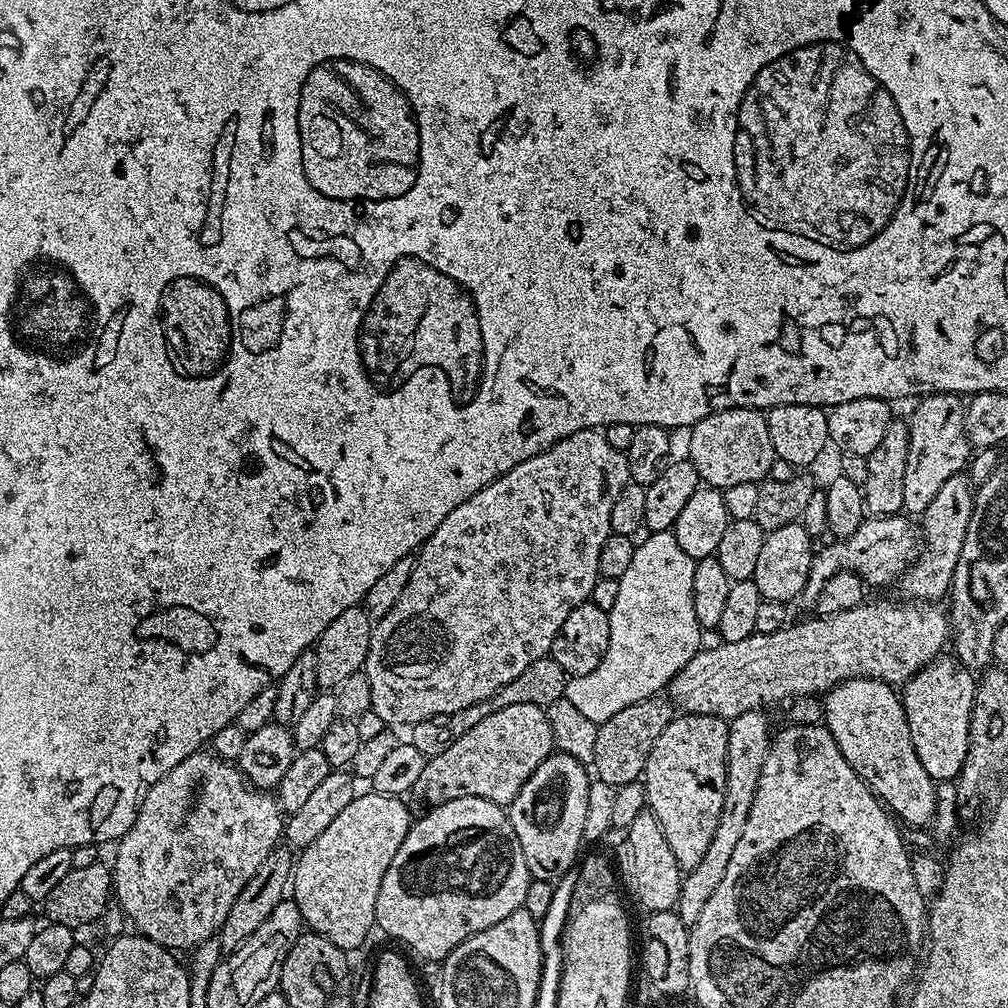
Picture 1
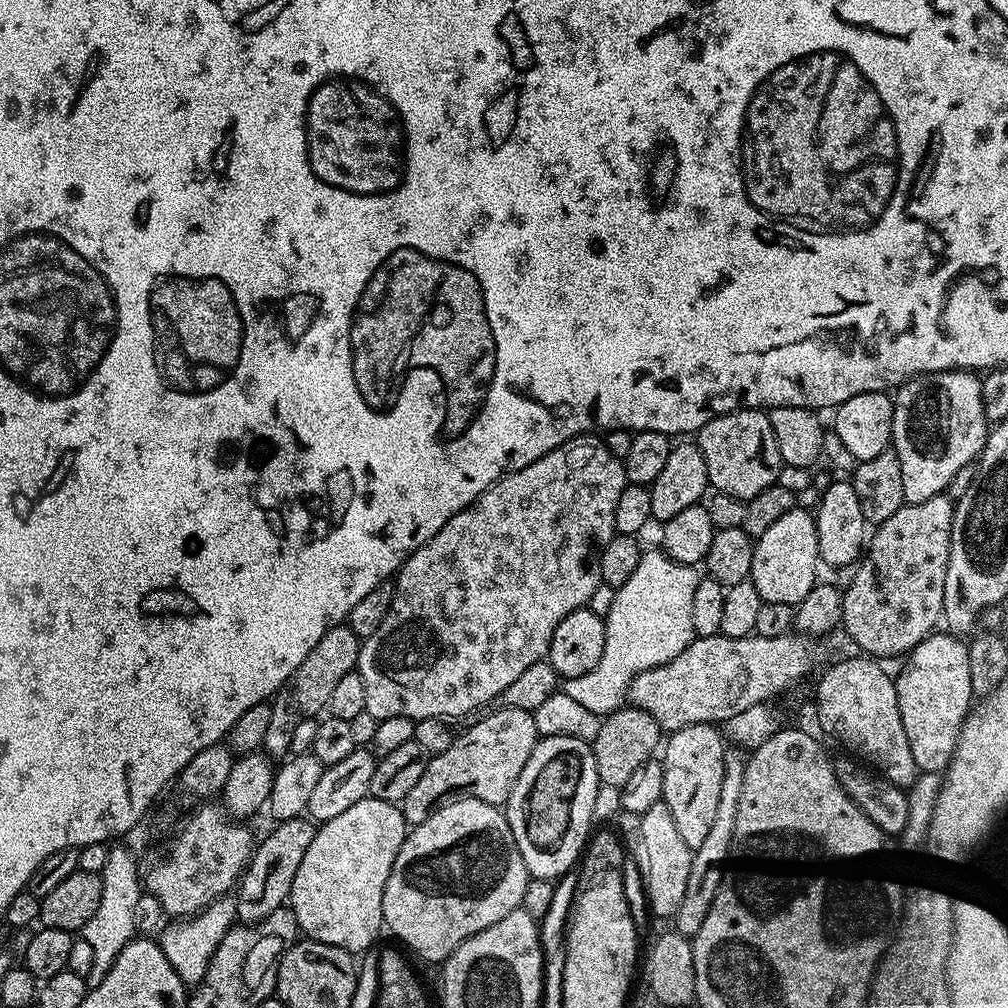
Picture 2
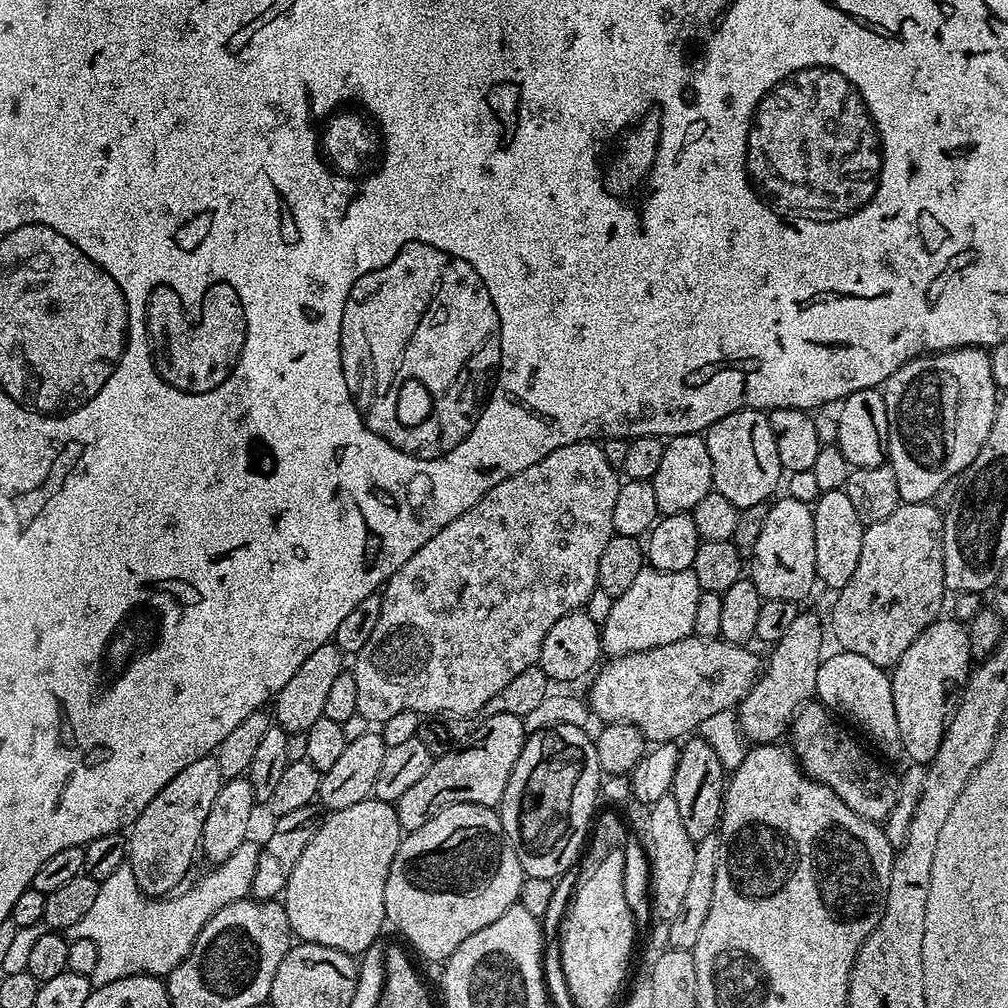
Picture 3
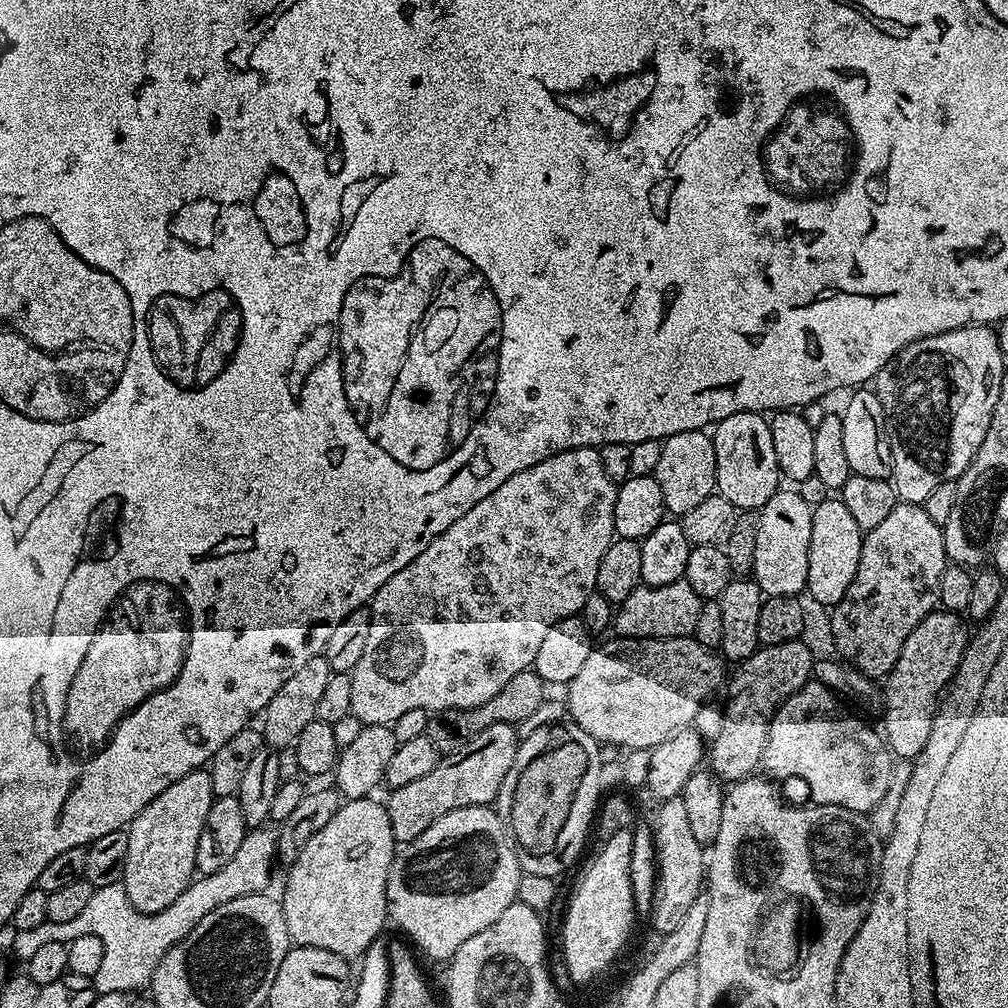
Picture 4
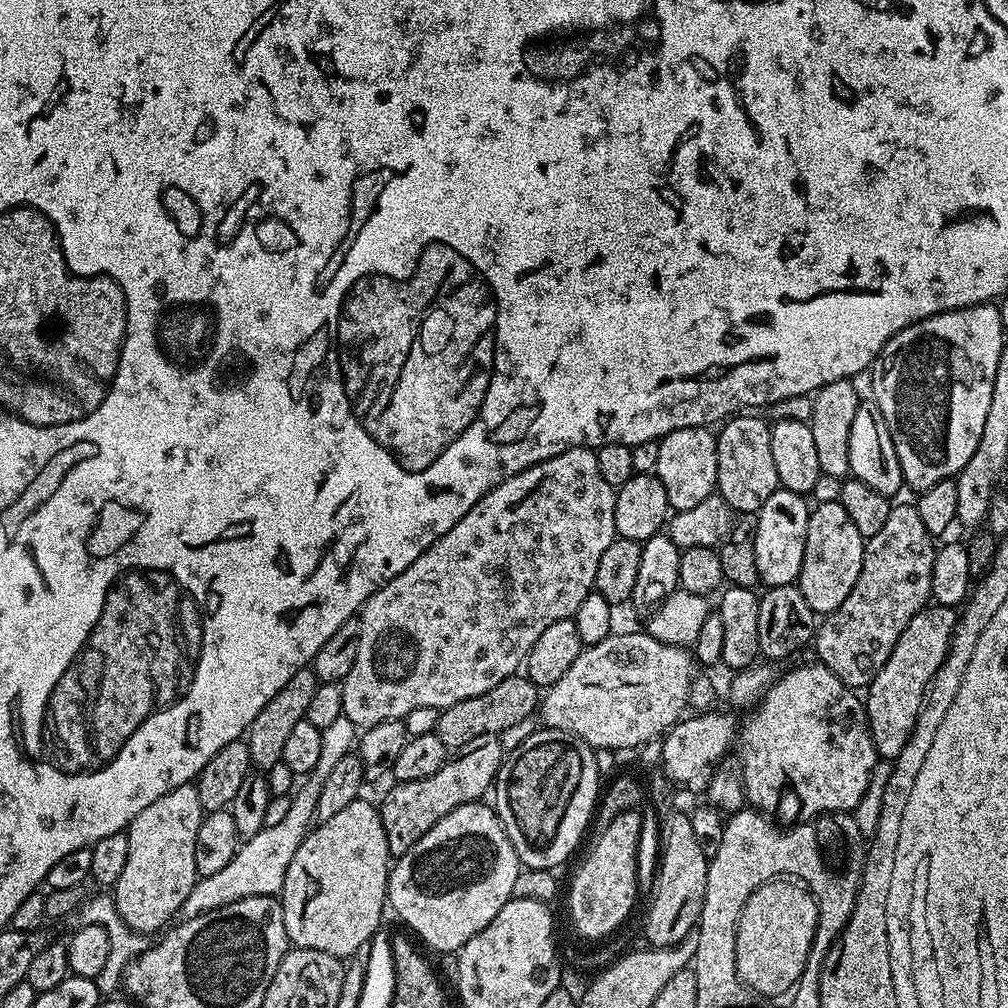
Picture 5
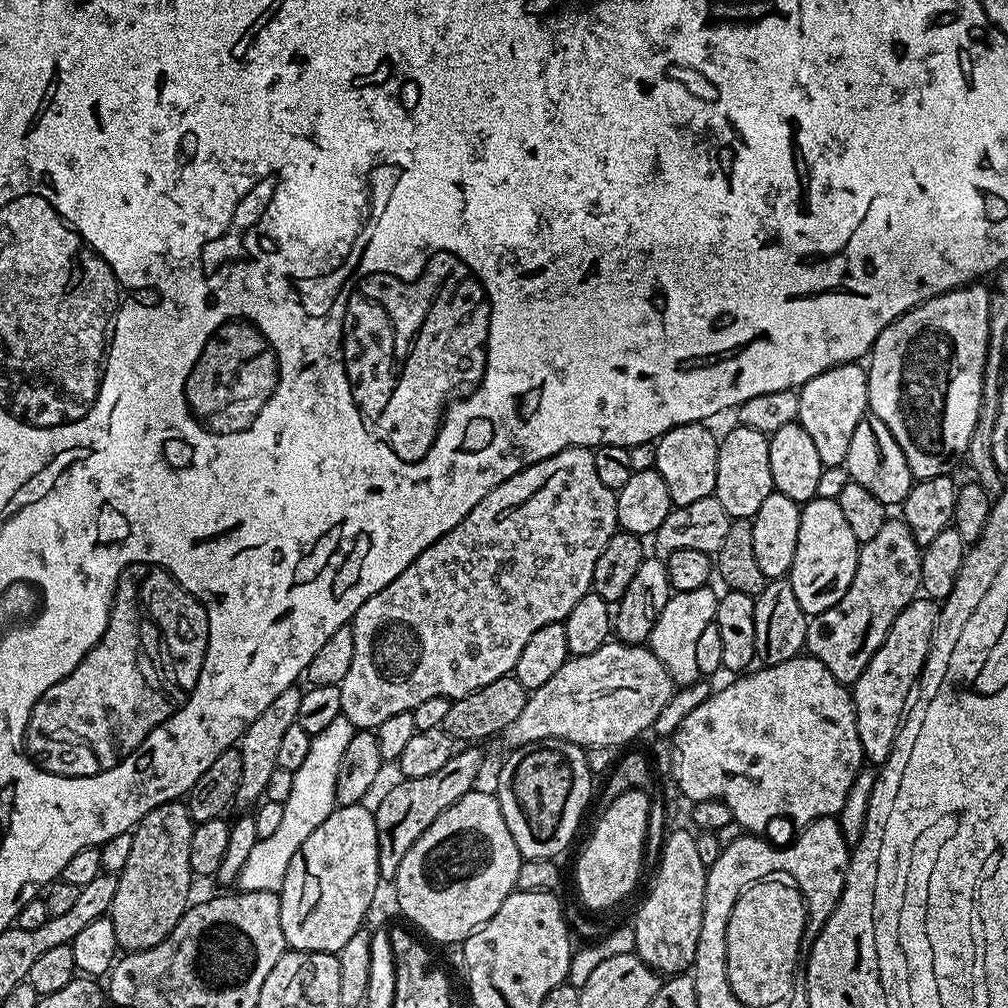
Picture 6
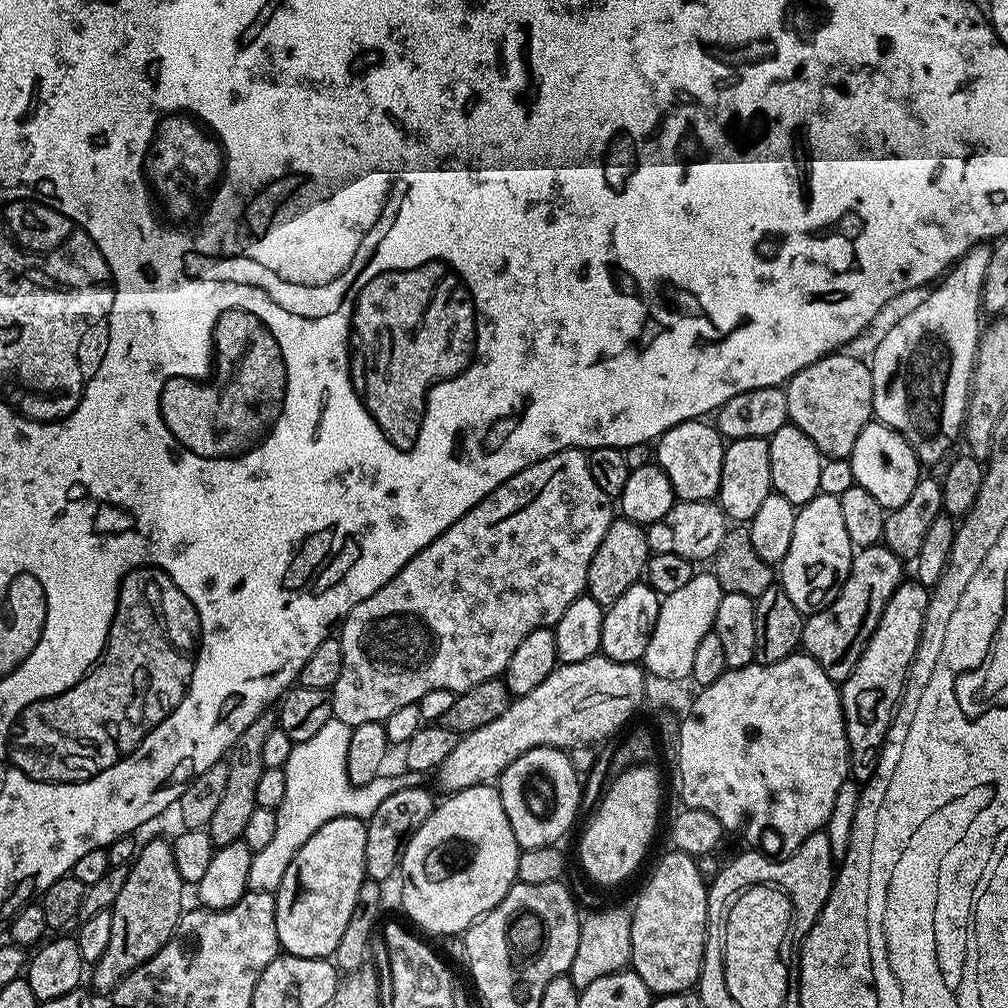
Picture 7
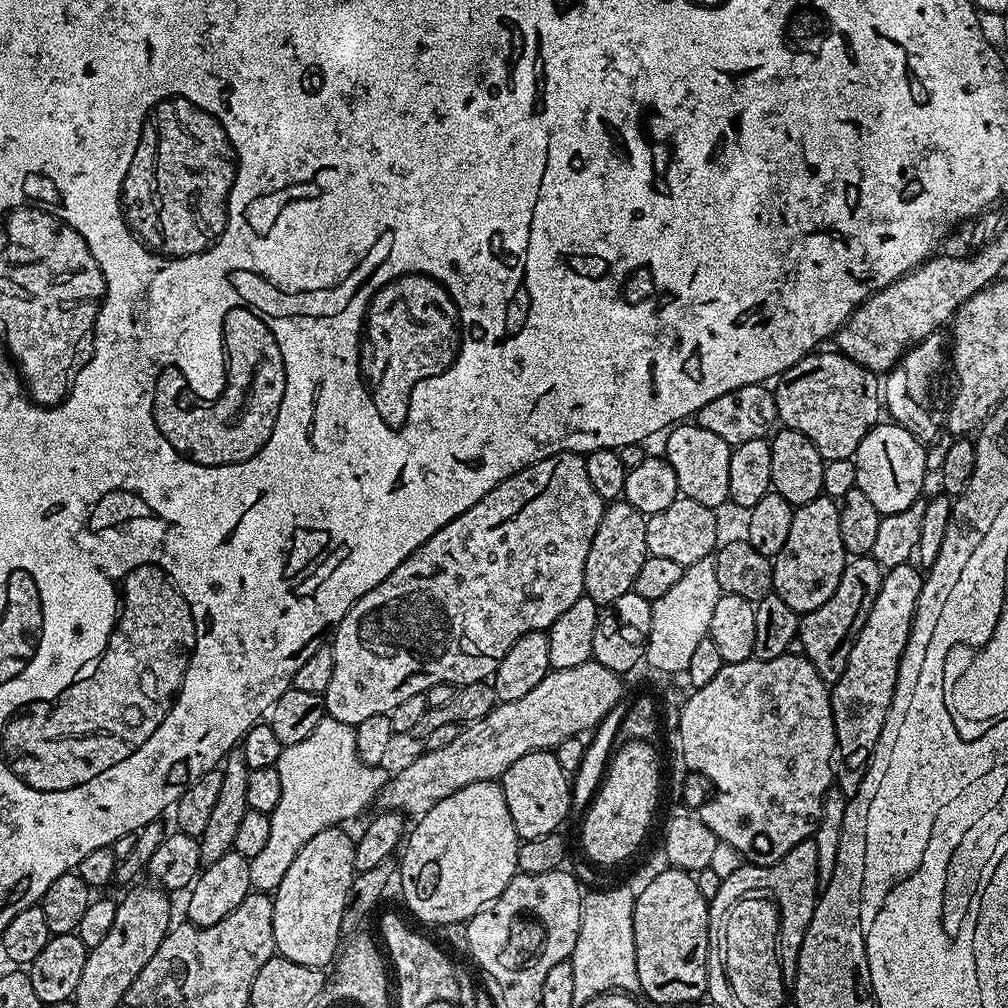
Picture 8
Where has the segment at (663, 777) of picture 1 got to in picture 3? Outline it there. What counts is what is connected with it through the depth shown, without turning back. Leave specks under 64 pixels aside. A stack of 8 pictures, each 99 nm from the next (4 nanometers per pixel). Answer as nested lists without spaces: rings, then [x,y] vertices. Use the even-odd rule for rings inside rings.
[[[692,738],[685,744],[688,745],[685,748],[681,747],[676,757],[676,770],[670,794],[674,802],[678,802],[678,811],[682,813],[686,834],[690,834],[692,840],[698,841],[713,835],[720,827],[726,770],[722,762],[718,762],[718,754],[714,754],[714,749],[706,741]]]

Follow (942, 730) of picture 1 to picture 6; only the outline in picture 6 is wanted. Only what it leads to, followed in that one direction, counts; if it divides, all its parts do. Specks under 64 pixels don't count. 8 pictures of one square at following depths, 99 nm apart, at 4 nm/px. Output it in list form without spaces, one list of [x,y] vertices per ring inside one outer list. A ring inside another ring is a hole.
[[[927,598],[910,601],[894,618],[882,646],[878,646],[866,670],[862,670],[856,683],[851,685],[850,695],[856,711],[858,738],[862,742],[864,758],[869,765],[879,766],[886,762],[886,758],[890,758],[894,738],[920,679],[920,671],[928,657],[939,617],[940,604],[937,601]]]

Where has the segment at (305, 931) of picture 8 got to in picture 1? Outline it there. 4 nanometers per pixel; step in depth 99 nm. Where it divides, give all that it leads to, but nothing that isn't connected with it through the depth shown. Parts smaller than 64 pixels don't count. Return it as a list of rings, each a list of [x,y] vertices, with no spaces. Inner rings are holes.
[[[375,790],[369,793],[369,796],[357,795],[350,806],[346,806],[346,810],[342,810],[342,814],[338,814],[338,818],[334,818],[334,822],[330,822],[330,826],[326,826],[326,830],[322,830],[322,834],[318,834],[318,838],[314,838],[314,842],[299,853],[290,881],[291,899],[296,901],[305,925],[345,950],[362,947],[368,935],[374,932],[382,878],[386,878],[386,870],[390,870],[390,862],[394,862],[398,846],[402,846],[414,823],[414,816],[408,813],[409,805],[404,805],[401,797],[386,796]]]

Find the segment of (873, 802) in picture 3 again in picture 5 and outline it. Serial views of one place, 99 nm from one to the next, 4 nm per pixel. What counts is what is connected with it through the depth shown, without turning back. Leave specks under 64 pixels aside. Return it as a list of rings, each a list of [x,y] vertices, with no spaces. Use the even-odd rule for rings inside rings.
[[[819,662],[804,664],[801,668],[792,668],[785,676],[777,675],[773,679],[772,685],[764,692],[760,703],[755,705],[747,713],[744,725],[740,728],[740,756],[738,763],[744,769],[744,794],[747,803],[757,810],[769,810],[780,800],[780,795],[784,792],[784,787],[789,784],[796,791],[796,796],[800,799],[802,807],[808,814],[823,814],[825,812],[847,812],[851,813],[853,808],[858,806],[858,801],[862,799],[862,794],[866,794],[866,786],[870,786],[870,774],[874,770],[878,759],[876,747],[872,741],[872,735],[868,729],[868,710],[863,699],[860,700],[853,689],[847,688],[845,684],[836,677],[828,668]]]

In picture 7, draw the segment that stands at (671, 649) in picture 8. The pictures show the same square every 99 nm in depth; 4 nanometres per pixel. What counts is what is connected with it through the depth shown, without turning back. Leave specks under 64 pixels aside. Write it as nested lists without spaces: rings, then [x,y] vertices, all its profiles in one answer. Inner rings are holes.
[[[708,570],[697,571],[690,582],[686,582],[686,586],[661,599],[658,622],[642,661],[647,674],[672,679],[692,675],[696,647],[708,632],[713,631],[712,623],[718,614],[718,602],[722,602],[724,594],[724,587],[718,582],[715,571]]]

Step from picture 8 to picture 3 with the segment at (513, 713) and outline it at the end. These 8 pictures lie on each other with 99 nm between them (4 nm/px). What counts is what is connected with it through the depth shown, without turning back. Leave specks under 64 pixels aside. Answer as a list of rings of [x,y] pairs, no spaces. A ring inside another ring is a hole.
[[[691,635],[666,646],[609,659],[609,664],[605,663],[595,673],[596,681],[592,684],[590,697],[591,715],[609,724],[633,724],[644,735],[645,741],[653,745],[679,741],[679,736],[691,737],[706,718],[731,712],[742,698],[746,698],[762,671],[761,657],[759,660],[750,649],[742,644],[727,644],[719,638],[703,640]]]

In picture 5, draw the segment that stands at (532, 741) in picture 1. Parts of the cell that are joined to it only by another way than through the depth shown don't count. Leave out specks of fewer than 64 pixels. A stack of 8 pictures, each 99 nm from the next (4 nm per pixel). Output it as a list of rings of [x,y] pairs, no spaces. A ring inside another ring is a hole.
[[[482,734],[482,738],[473,738],[471,742],[466,742],[464,749],[447,760],[442,766],[442,770],[438,770],[438,774],[430,774],[430,778],[422,778],[414,782],[393,783],[391,785],[393,788],[385,794],[384,801],[379,801],[378,804],[382,818],[382,830],[386,830],[386,846],[389,857],[399,858],[407,854],[410,846],[414,846],[414,842],[418,842],[418,838],[422,838],[422,834],[426,834],[426,830],[430,830],[439,820],[446,818],[446,814],[450,814],[450,810],[463,804],[475,804],[481,798],[487,797],[484,795],[487,792],[489,795],[490,789],[495,785],[496,776],[504,765],[505,755],[499,736]]]

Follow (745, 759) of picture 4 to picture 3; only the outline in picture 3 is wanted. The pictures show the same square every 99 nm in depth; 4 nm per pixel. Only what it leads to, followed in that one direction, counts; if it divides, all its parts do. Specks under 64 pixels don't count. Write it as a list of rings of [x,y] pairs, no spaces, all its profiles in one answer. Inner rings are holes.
[[[800,610],[790,625],[790,631],[777,644],[771,645],[769,652],[772,653],[768,660],[766,656],[766,663],[756,677],[754,686],[738,705],[740,730],[745,741],[753,745],[777,743],[783,737],[780,735],[783,732],[785,735],[791,729],[796,713],[815,697],[818,666],[825,651],[824,632],[826,636],[825,621],[824,624],[820,621],[818,613]]]

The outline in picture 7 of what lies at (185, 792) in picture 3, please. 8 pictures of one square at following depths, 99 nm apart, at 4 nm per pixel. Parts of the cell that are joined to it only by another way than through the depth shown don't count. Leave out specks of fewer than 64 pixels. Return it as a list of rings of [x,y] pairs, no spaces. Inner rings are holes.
[[[167,839],[152,840],[137,851],[126,882],[110,907],[110,946],[106,946],[106,954],[102,954],[90,972],[90,980],[92,976],[92,984],[98,991],[111,993],[123,976],[154,958],[169,938],[176,935],[176,927],[186,908],[184,891],[186,885],[178,874],[178,866],[174,866],[172,845]]]

